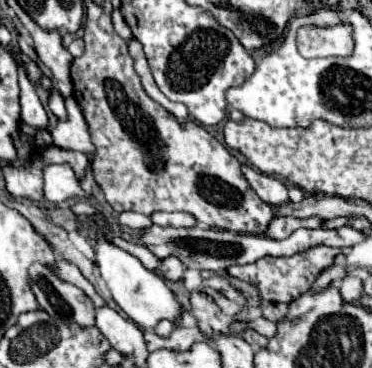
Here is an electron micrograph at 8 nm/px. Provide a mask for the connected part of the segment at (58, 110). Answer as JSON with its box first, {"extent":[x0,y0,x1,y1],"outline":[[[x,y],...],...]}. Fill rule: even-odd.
{"extent":[47,87,65,119],"outline":[[[51,87],[49,89],[49,101],[47,101],[47,105],[49,105],[49,109],[53,111],[53,115],[57,117],[57,119],[65,119],[65,99],[63,99],[63,95],[57,91],[57,87]]]}

